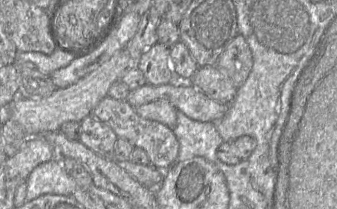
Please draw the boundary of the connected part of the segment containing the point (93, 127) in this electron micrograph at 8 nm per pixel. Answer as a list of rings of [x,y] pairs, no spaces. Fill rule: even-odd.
[[[93,115],[81,121],[81,133],[78,140],[98,155],[114,160],[114,147],[118,137],[109,125],[99,121]]]

